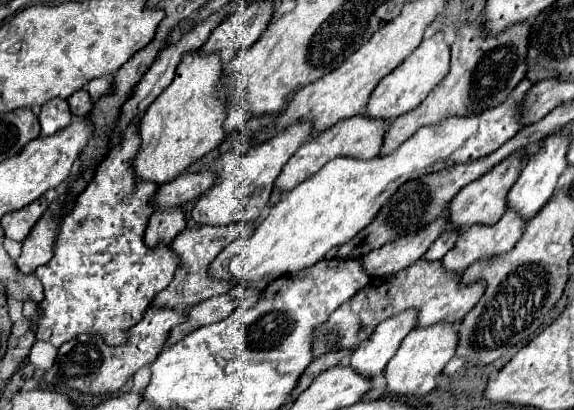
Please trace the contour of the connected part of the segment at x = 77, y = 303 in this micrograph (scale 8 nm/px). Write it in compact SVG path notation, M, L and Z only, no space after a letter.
M128 126L128 130L124 132L122 146L112 150L112 154L108 154L108 158L96 168L94 180L78 196L74 210L60 220L50 262L34 270L34 276L44 286L44 300L40 302L42 312L32 324L36 340L48 340L58 348L62 342L82 332L92 332L100 334L108 344L122 344L126 342L124 330L128 326L134 326L150 306L152 298L172 282L174 270L178 266L176 256L168 250L168 246L152 250L146 248L142 240L144 228L152 214L150 198L156 192L156 184L132 180L134 172L130 162L138 150L138 144L138 128Z

